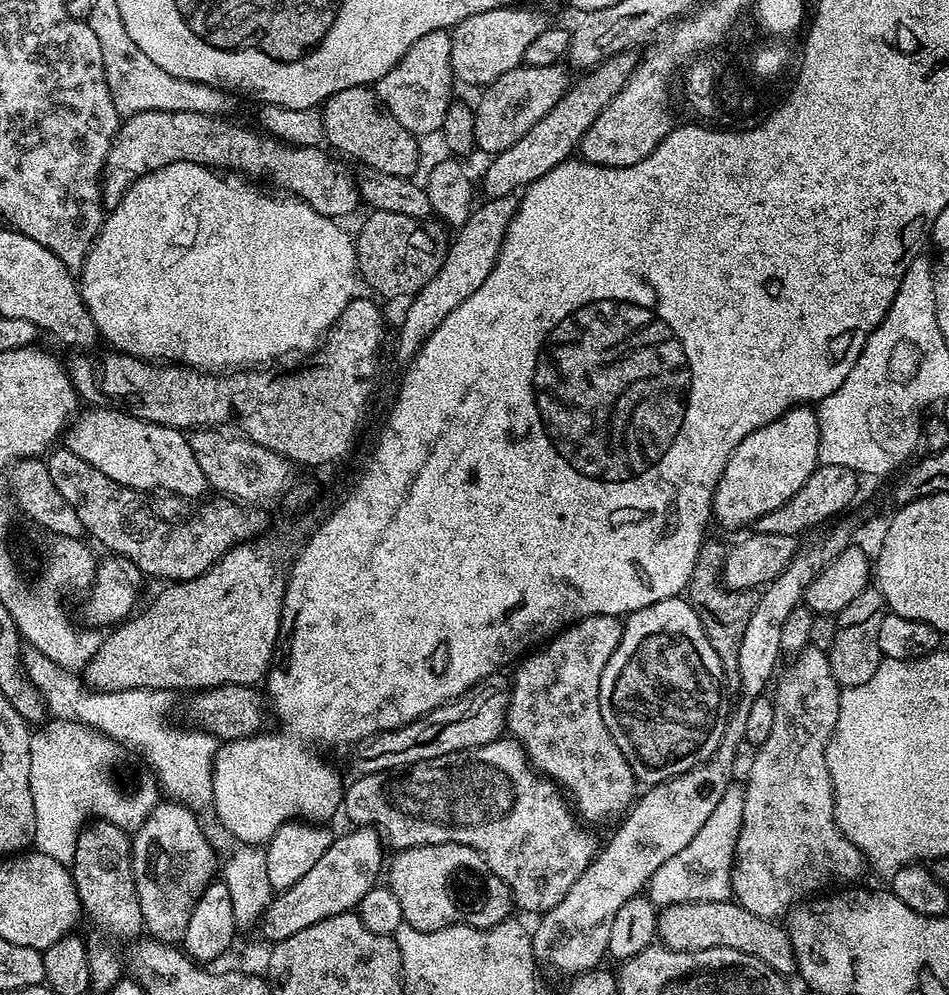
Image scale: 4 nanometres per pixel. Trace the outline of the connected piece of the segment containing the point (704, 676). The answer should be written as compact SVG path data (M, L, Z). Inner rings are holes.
M677 598L654 602L654 606L646 606L637 612L629 612L623 621L622 642L618 642L618 650L610 654L610 662L606 662L606 670L602 670L602 682L598 690L598 702L602 710L602 722L606 722L606 730L610 730L610 738L622 750L630 770L636 776L641 785L651 786L661 784L678 774L688 772L699 764L705 764L712 758L724 737L724 725L726 723L726 711L724 712L724 696L726 697L726 685L724 683L724 671L718 654L714 654L714 646L710 646L710 638L706 638L706 630L702 630L702 622L698 618L695 608L687 599Z

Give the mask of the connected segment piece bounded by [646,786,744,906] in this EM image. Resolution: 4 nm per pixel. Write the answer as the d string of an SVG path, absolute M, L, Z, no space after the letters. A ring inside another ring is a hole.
M729 786L726 794L722 794L722 805L718 812L718 820L724 824L716 824L717 822L709 822L706 826L702 826L702 830L698 830L698 834L694 834L690 846L685 846L682 850L678 850L678 854L674 854L674 858L667 859L662 862L662 866L658 866L658 870L654 870L654 874L648 880L646 895L653 904L657 906L667 906L670 904L685 904L686 902L718 902L719 900L727 900L730 896L730 877L732 874L732 859L736 853L736 843L738 842L738 834L742 826L742 818L744 817L744 793L739 787ZM732 804L736 809L731 812L728 805Z

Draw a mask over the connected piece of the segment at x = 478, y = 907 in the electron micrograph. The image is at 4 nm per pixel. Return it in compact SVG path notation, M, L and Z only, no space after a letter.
M427 844L401 848L393 856L396 857L391 857L386 868L386 884L402 905L404 923L414 926L414 930L433 932L451 924L489 928L513 915L512 895L506 882L490 871L470 846Z

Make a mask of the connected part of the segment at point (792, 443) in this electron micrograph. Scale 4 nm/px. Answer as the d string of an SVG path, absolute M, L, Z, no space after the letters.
M808 406L790 408L774 422L754 430L730 454L712 496L715 523L724 528L744 528L755 525L762 514L778 510L810 478L820 464L818 458L818 418Z

